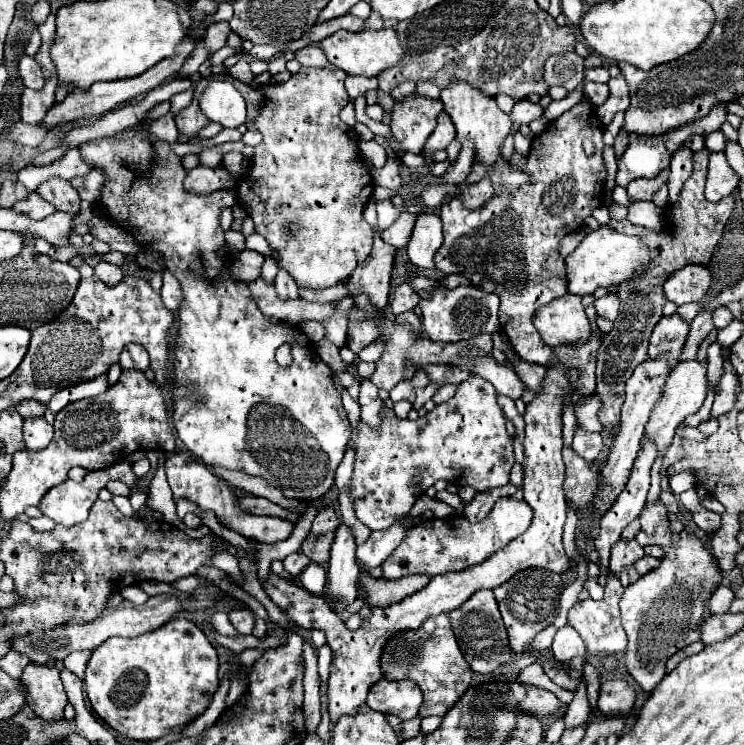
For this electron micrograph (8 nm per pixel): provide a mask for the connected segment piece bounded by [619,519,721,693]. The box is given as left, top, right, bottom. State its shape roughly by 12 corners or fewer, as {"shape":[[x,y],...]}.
{"shape":[[663,519],[661,563],[621,597],[625,665],[649,693],[701,641],[721,569]]}

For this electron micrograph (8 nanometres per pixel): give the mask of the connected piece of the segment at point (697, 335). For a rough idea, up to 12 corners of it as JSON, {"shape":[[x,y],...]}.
{"shape":[[699,313],[691,321],[681,361],[697,357],[697,349],[713,329],[711,313]]}

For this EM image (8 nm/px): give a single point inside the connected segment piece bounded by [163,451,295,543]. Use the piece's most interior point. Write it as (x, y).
(190, 479)

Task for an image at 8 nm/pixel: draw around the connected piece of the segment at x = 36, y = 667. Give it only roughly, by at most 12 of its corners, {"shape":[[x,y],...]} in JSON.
{"shape":[[29,663],[21,681],[43,721],[61,721],[65,689],[55,667]]}

